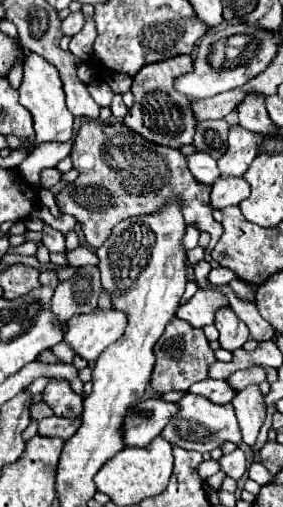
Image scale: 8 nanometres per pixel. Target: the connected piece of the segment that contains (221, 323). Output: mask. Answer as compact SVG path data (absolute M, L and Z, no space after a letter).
M224 305L222 309L218 309L216 313L216 321L214 321L216 329L220 331L220 347L228 349L228 351L236 351L240 349L246 341L248 341L248 327L244 321L240 321L236 317L236 313L232 311L230 305Z

